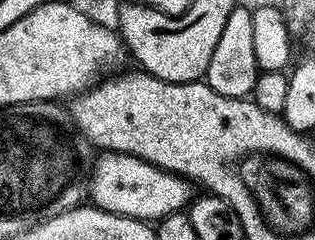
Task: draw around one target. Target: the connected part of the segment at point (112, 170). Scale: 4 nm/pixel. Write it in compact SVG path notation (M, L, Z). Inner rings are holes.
M101 153L95 159L90 171L90 198L99 209L104 210L107 214L121 214L123 218L139 218L140 221L149 224L166 218L176 211L183 211L193 201L192 190L194 190L193 183L188 179L129 154Z

